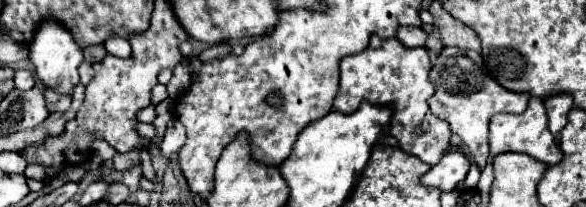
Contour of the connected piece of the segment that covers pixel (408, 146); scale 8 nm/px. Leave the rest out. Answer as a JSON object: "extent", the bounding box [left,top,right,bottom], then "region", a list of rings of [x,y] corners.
{"extent":[335,35,451,165],"region":[[[371,35],[365,51],[343,57],[339,63],[339,91],[335,97],[335,109],[341,113],[353,113],[361,101],[373,105],[393,105],[391,135],[399,141],[401,149],[409,155],[419,157],[421,161],[435,165],[437,159],[445,153],[449,145],[451,129],[449,125],[431,113],[427,101],[435,93],[433,83],[429,81],[429,53],[425,47],[405,47],[399,39],[381,39]]]}

